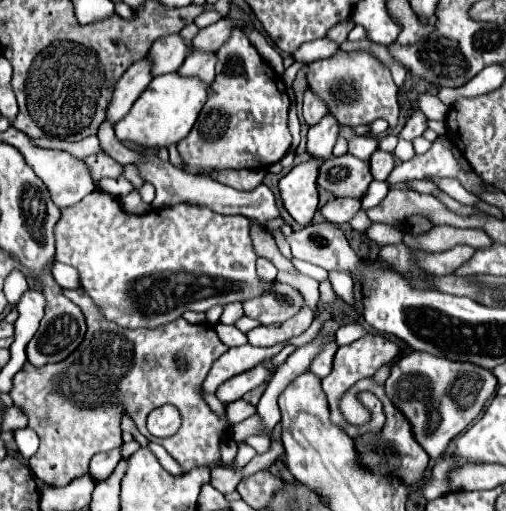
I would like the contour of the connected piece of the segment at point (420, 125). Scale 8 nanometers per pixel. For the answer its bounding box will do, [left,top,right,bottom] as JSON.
[399,109,427,141]

